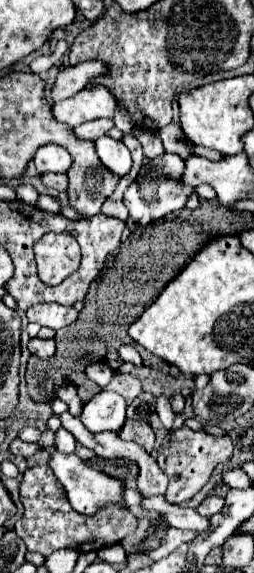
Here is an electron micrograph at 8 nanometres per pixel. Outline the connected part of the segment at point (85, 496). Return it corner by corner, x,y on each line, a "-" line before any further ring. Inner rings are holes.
54,452
52,460
50,460
50,466
54,468
56,478
62,482
62,486
68,494
68,500
78,514
96,516
104,506
110,506
110,504
126,508
126,504
124,504
124,482
116,480
116,478
110,478
104,472
98,472
98,470
86,466
76,454

